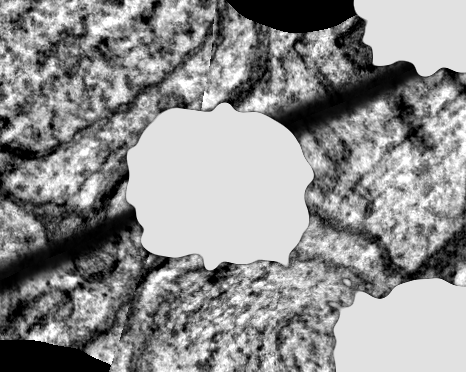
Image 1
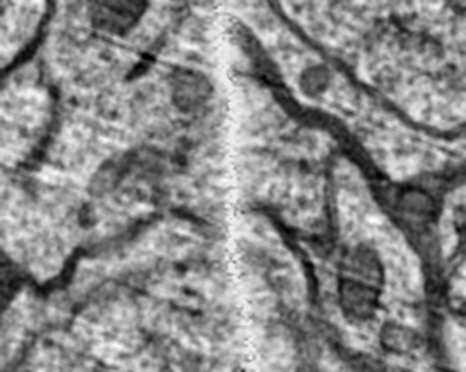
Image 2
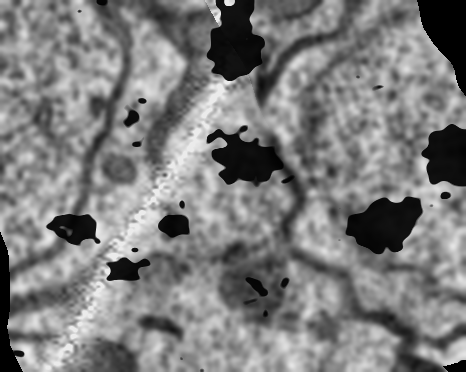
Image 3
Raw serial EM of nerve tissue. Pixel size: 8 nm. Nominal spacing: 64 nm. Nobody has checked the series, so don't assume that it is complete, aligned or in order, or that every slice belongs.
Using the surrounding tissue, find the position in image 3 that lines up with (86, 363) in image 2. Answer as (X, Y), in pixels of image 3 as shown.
(435, 238)

